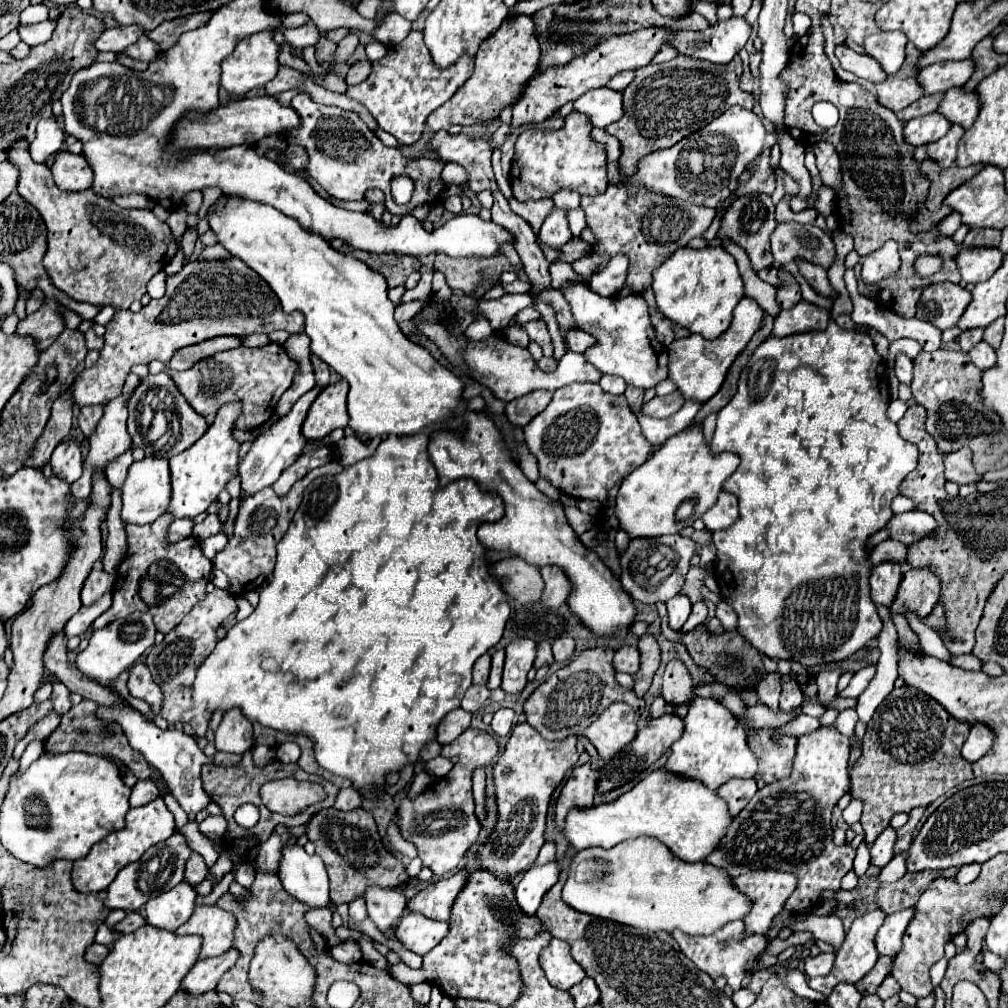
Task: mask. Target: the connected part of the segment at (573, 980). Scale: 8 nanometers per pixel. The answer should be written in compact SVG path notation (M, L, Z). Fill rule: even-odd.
M551 938L549 944L541 950L539 964L551 986L559 990L569 990L585 978L583 968L579 968L569 954L567 942L561 942L557 938Z

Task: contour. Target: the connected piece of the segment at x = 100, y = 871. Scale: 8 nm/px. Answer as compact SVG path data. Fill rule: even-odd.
M161 798L149 802L147 806L131 808L127 812L123 830L117 830L117 832L109 834L107 838L97 842L83 860L75 860L73 862L71 880L73 880L75 890L79 890L79 892L101 892L101 890L107 890L107 886L113 882L113 878L117 876L117 872L123 866L139 860L141 854L147 848L167 840L173 832L175 832L175 818L167 810L167 806L165 806L165 802Z

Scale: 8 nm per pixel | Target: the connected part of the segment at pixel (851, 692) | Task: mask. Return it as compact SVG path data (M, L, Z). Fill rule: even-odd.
M865 666L865 668L861 668L859 672L853 674L849 686L847 686L843 692L839 692L839 698L857 698L857 696L867 688L867 684L869 684L869 680L871 680L873 676L875 676L875 666Z

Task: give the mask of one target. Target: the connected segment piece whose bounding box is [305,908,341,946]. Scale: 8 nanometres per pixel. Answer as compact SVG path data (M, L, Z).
M327 908L327 910L309 910L307 916L305 916L305 920L307 920L307 924L313 926L321 936L325 936L325 940L329 942L329 946L341 944L341 940L335 936L335 928L331 926L331 920L333 920L331 908Z

